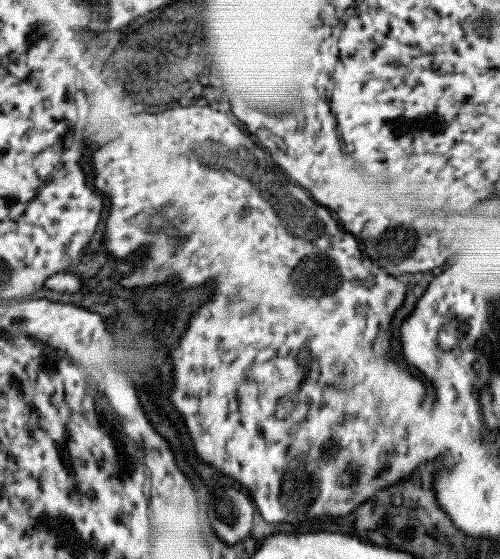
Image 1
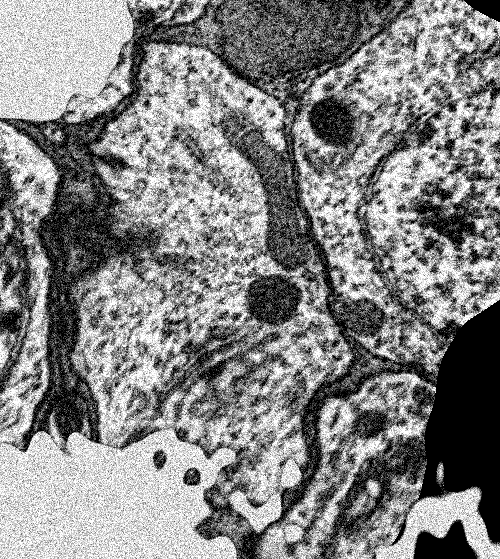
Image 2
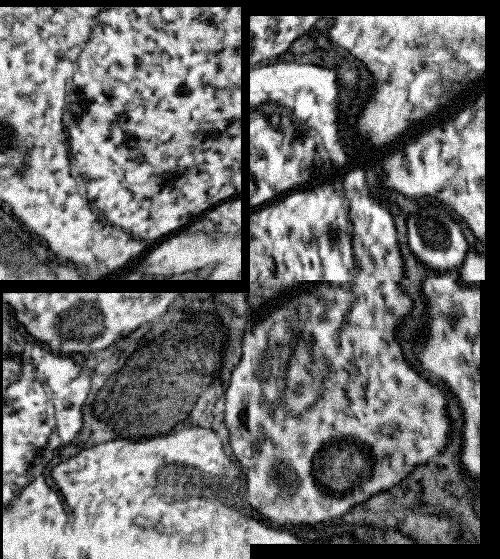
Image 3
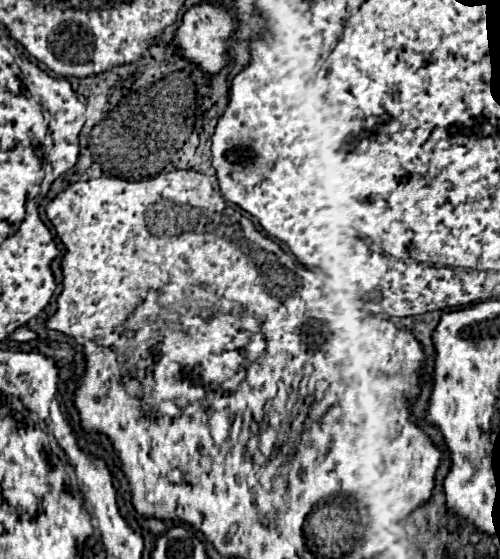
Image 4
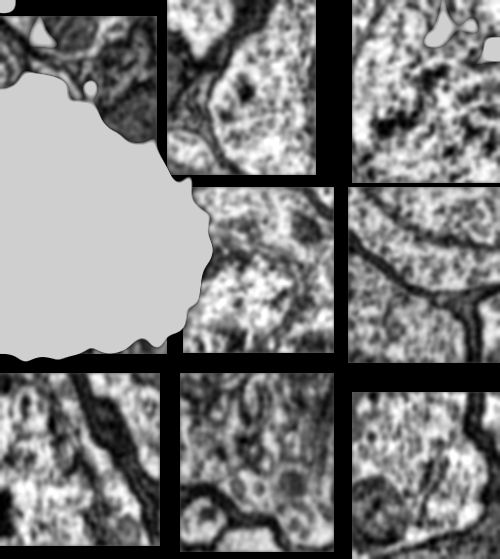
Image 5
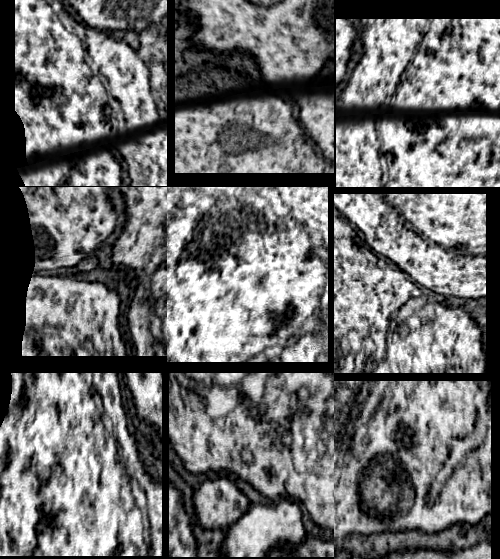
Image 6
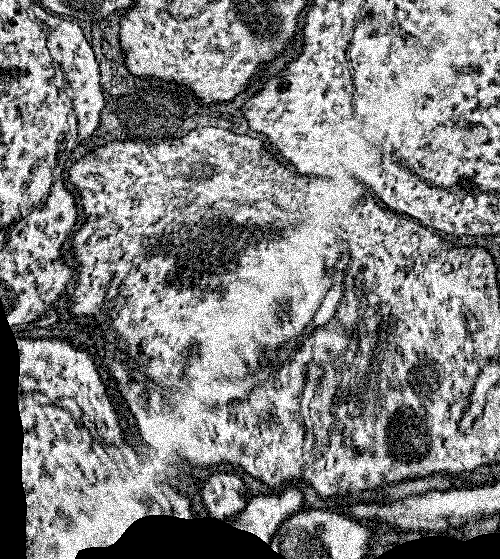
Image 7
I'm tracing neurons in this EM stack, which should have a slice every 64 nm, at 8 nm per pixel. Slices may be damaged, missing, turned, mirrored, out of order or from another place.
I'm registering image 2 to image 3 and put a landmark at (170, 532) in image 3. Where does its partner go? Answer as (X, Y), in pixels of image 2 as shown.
(210, 167)

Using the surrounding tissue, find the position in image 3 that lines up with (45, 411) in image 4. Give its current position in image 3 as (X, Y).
(312, 129)

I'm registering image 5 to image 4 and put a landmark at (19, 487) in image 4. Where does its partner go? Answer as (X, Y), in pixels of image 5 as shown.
(30, 446)

